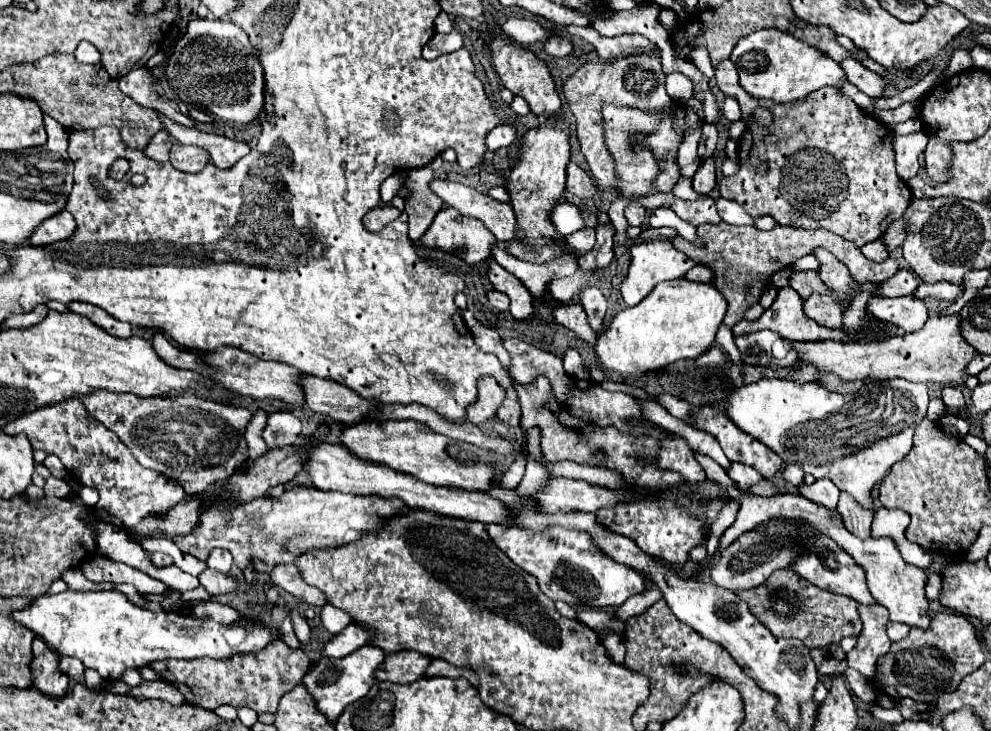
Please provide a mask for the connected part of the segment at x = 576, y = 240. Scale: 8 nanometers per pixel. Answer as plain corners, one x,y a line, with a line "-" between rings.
582,228
570,236
566,236
566,244
570,250
576,250
578,256
590,252
596,244
596,234
594,234
594,228

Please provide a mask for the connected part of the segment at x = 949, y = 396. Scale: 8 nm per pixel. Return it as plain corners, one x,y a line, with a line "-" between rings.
946,386
942,390
942,400
948,408
964,408
966,402
964,402
964,396
962,396
962,390
956,388
956,386

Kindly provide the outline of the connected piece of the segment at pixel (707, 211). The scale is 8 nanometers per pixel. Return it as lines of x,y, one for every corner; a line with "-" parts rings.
676,198
676,202
672,204
672,210
686,222
700,226
700,224
712,224
712,222
720,222
720,216
716,212
714,200
712,198
702,198
702,200
680,200

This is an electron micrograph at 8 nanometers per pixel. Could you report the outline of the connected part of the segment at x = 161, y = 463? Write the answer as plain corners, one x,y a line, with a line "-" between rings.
96,390
78,398
92,418
116,432
144,468
178,480
182,486
188,480
186,476
196,472
198,490
206,490
212,482
232,476
248,458
244,428
252,414
246,408
202,400
194,394
180,398
140,398
136,394

